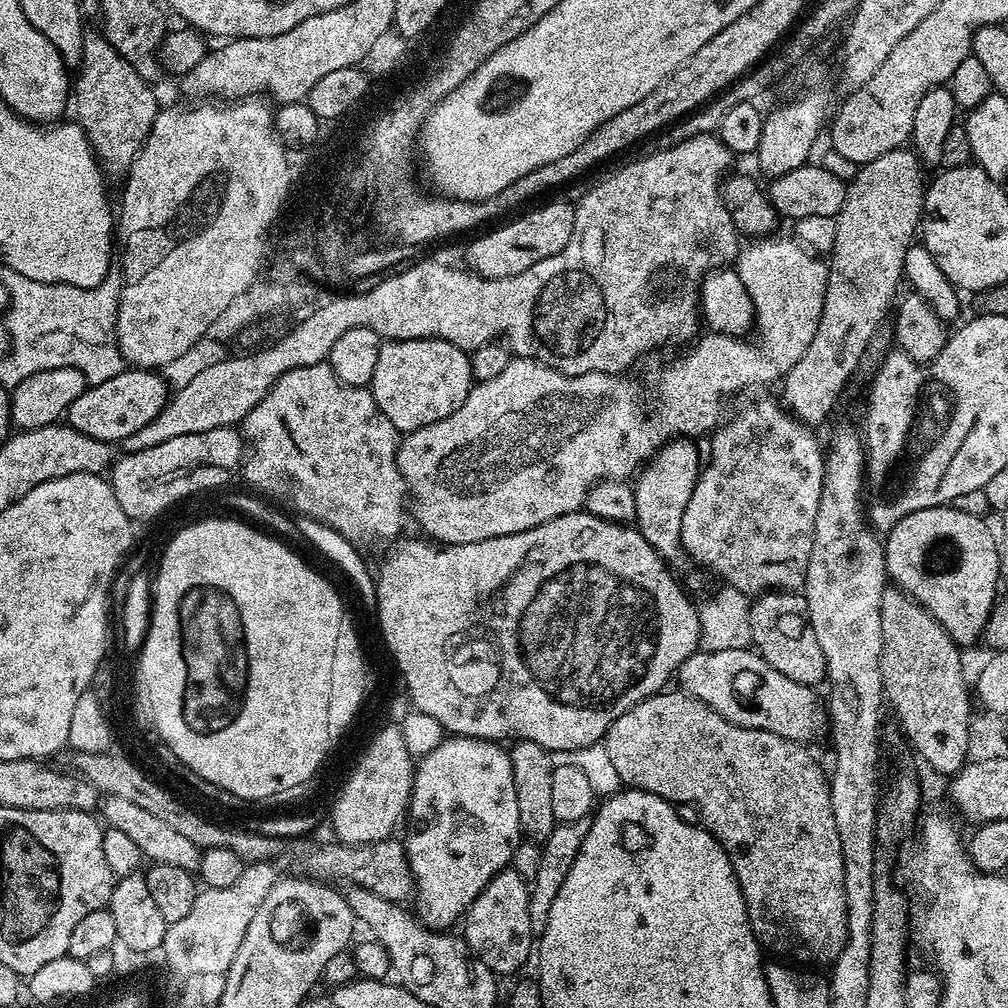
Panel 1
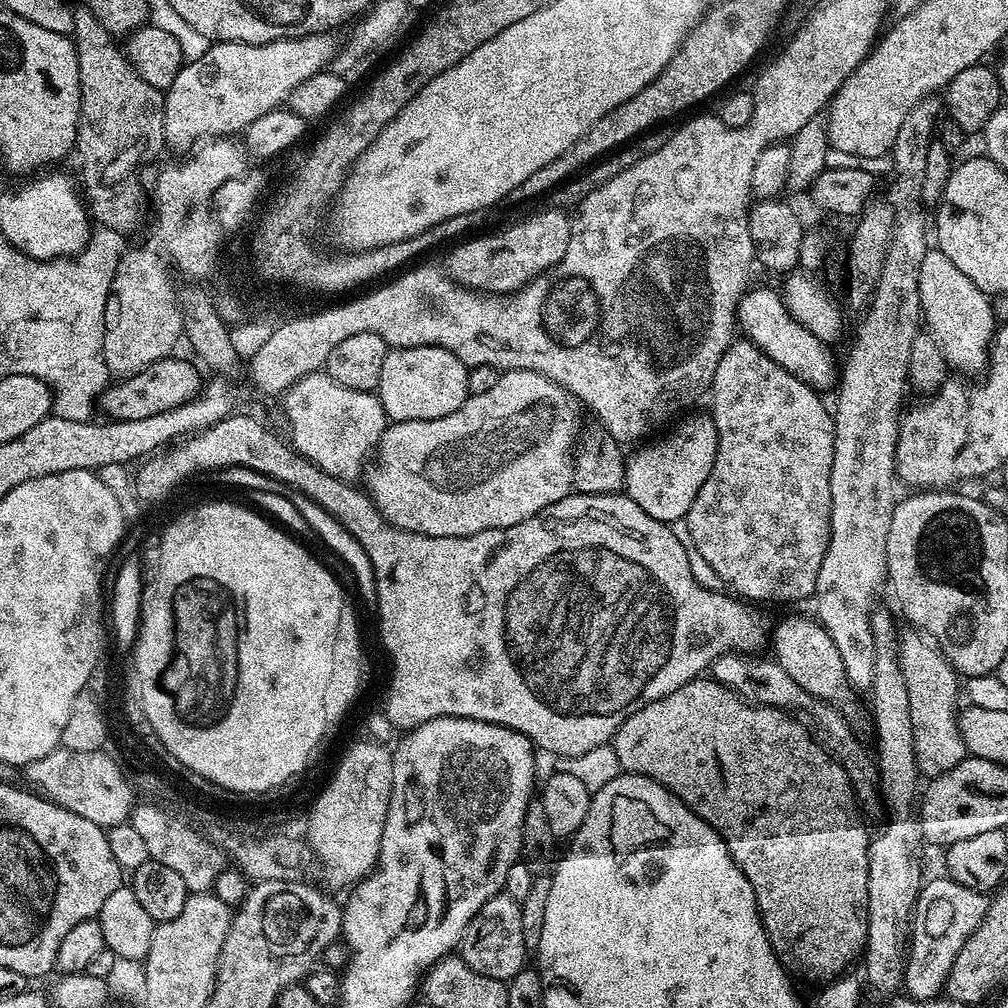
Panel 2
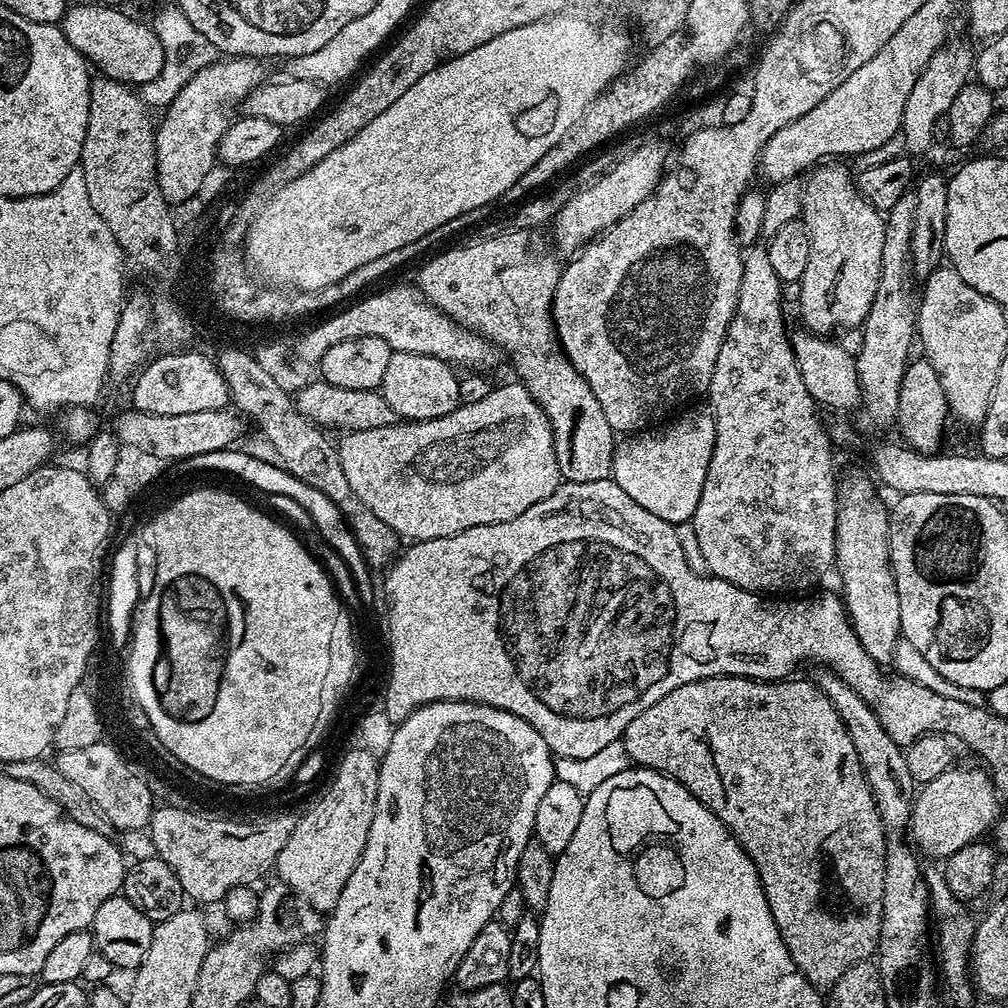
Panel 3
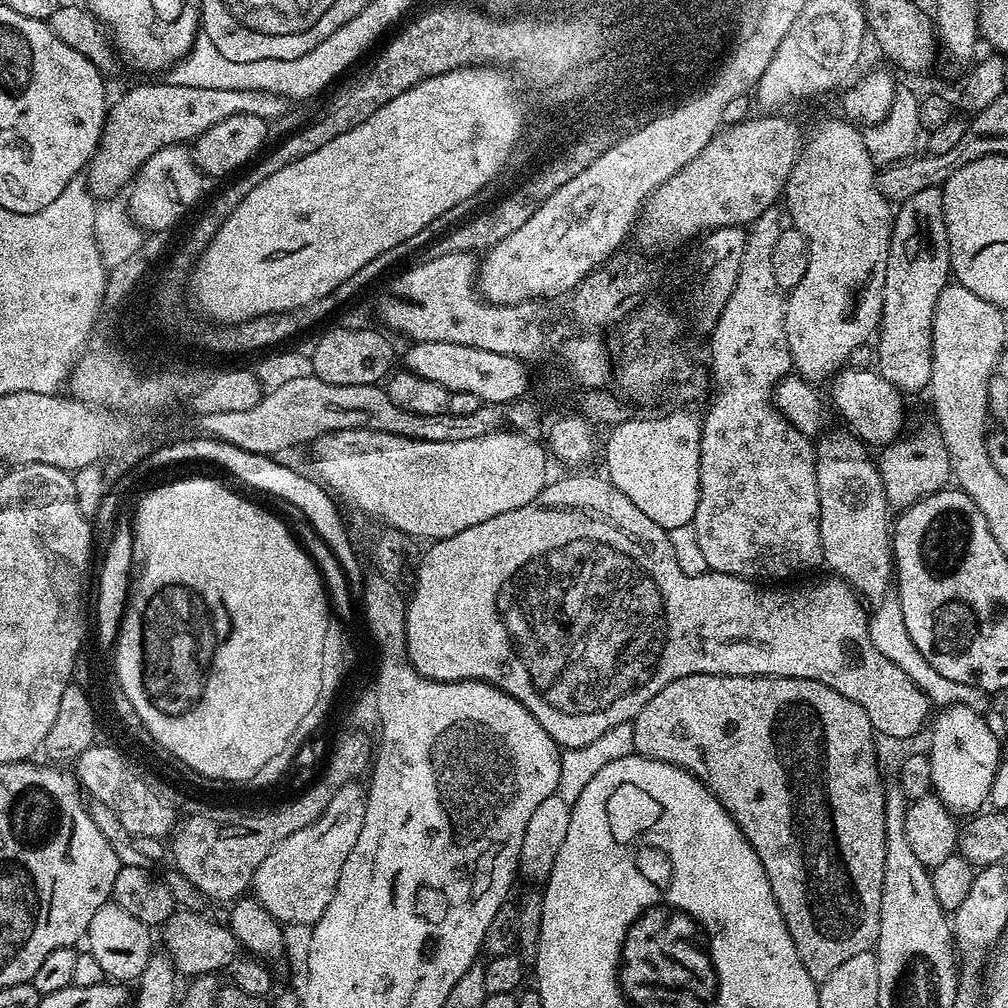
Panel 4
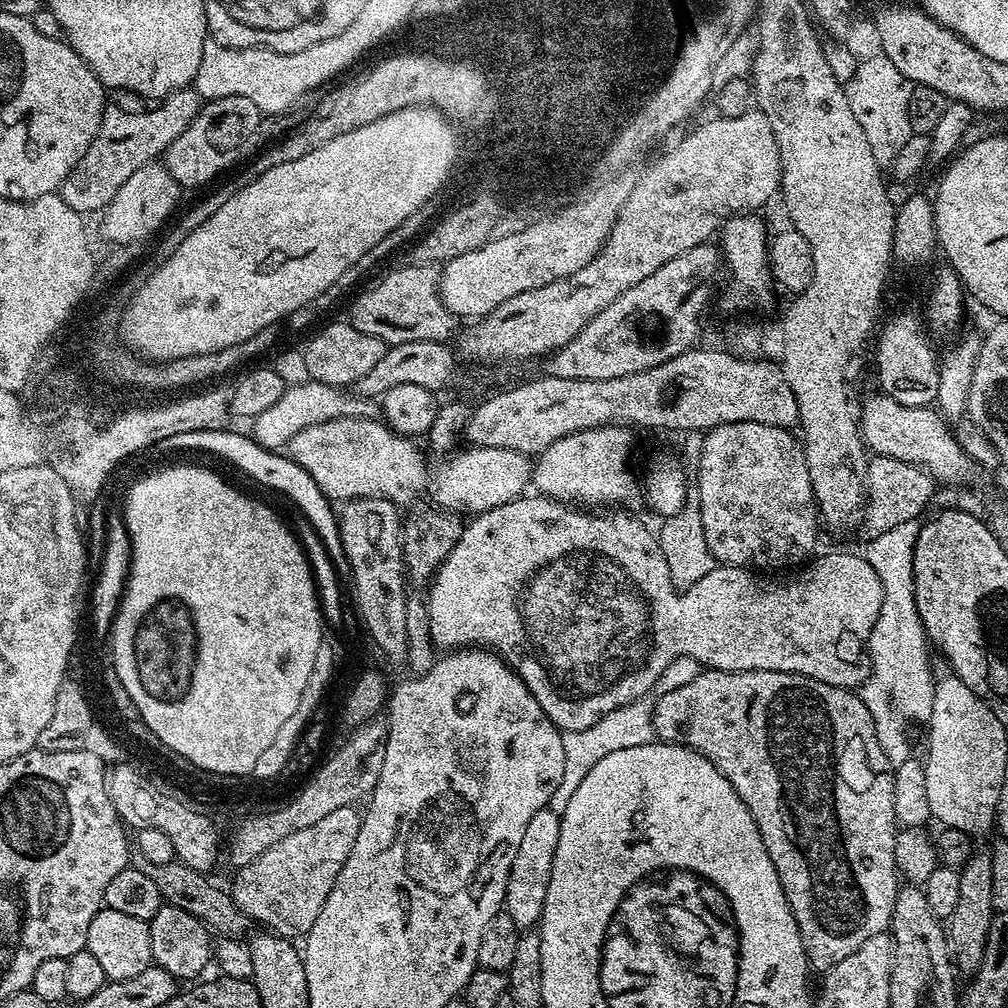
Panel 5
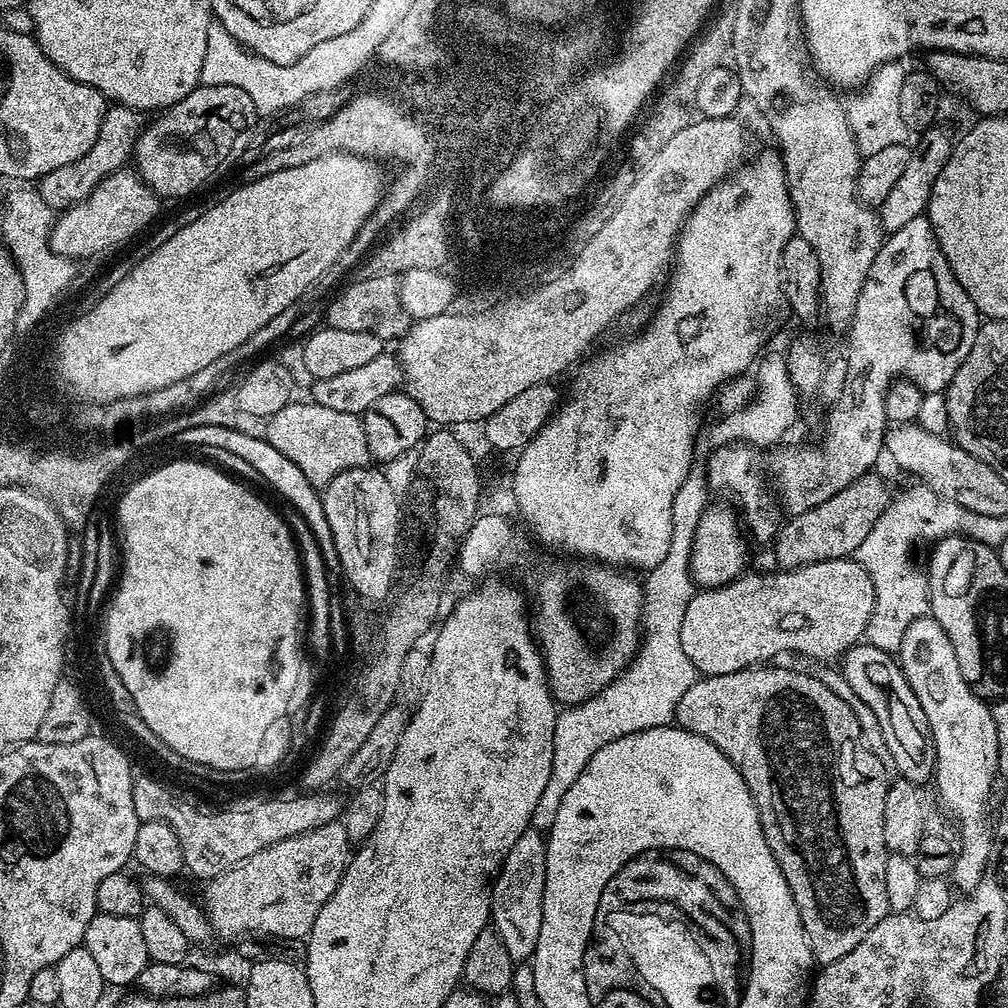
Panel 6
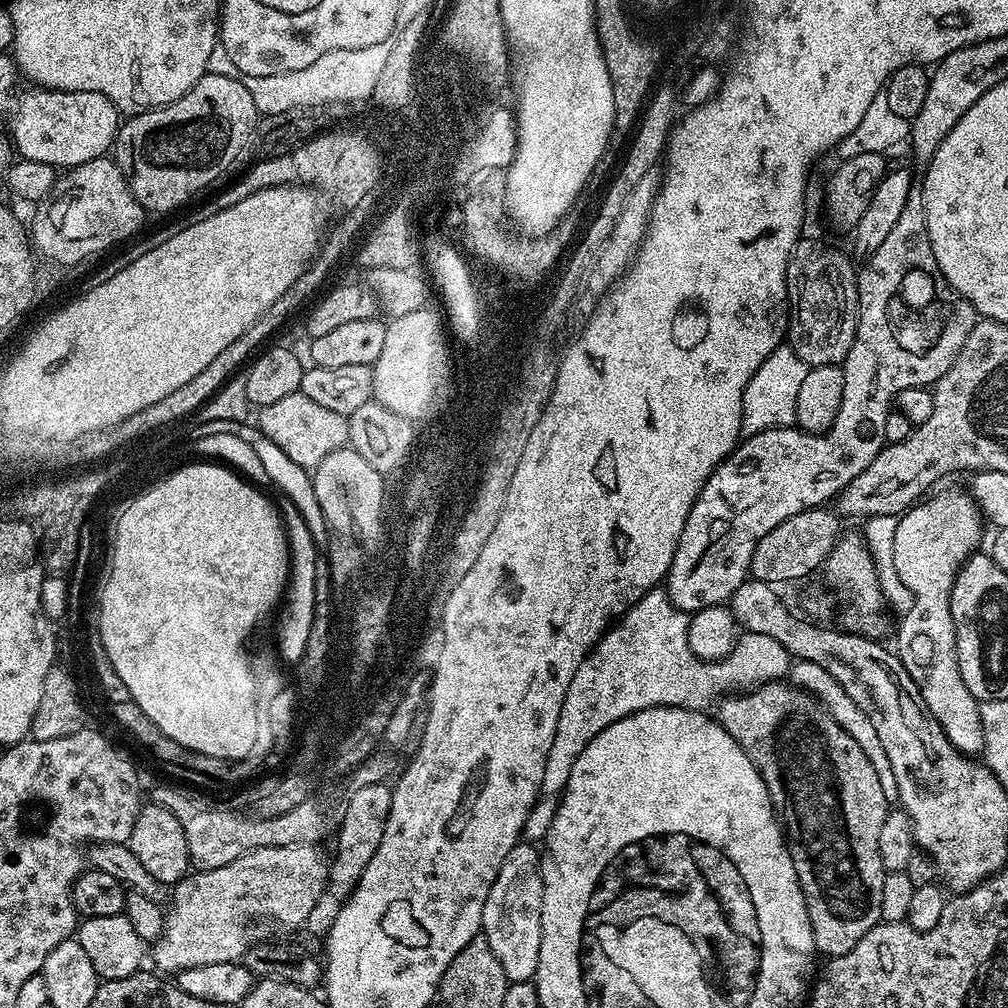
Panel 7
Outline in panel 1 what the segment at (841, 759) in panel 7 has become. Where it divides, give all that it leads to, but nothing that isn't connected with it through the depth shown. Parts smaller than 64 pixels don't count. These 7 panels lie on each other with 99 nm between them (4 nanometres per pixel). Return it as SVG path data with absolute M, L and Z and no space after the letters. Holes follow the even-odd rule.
M665 690L655 692L650 698L638 702L622 718L615 720L610 730L604 735L602 743L610 754L614 767L618 769L618 778L621 785L629 789L639 789L649 796L660 796L664 800L672 801L673 805L689 804L696 808L699 823L711 832L713 838L724 847L725 853L736 880L746 902L748 921L752 923L752 931L756 939L765 949L777 952L777 957L787 958L800 966L816 966L812 964L825 964L831 966L836 963L838 954L842 954L842 946L846 946L848 937L848 902L844 889L844 859L842 858L842 842L838 836L838 826L834 820L832 809L832 785L829 773L820 769L820 764L807 752L805 745L799 740L784 738L770 730L758 728L743 728L738 724L732 724L722 714L714 711L706 702L699 700L697 696L690 696L683 690Z

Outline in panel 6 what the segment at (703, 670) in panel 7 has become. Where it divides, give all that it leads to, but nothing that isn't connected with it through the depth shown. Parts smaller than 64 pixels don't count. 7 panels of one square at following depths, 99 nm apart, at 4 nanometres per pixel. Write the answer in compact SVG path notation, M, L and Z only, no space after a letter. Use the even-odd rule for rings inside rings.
M705 467L694 468L675 495L671 510L670 547L666 557L657 566L647 569L642 580L642 639L638 655L632 659L620 677L610 682L598 694L586 702L565 707L557 715L554 726L554 766L538 806L534 806L531 827L547 830L552 827L554 814L566 798L566 790L578 782L582 770L610 742L626 738L626 734L641 732L672 724L682 694L690 690L698 679L698 673L690 658L684 652L680 641L680 624L685 620L686 608L696 593L696 583L689 569L693 550L694 533L702 514L709 507L710 489Z

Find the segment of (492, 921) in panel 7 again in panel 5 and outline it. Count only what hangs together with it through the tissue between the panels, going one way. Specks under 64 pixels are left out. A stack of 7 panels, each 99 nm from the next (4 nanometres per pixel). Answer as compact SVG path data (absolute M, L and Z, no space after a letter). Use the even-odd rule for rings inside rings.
M551 807L543 808L534 814L534 818L530 818L526 831L522 833L522 842L518 842L506 882L503 911L514 918L517 928L521 930L532 930L539 925L542 906L546 902L546 886L550 882L554 850L558 850L559 829L560 813L553 812Z

